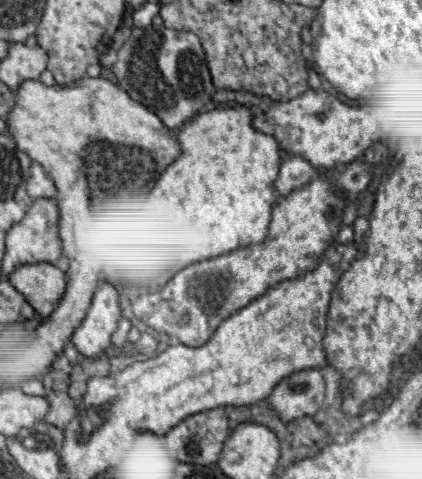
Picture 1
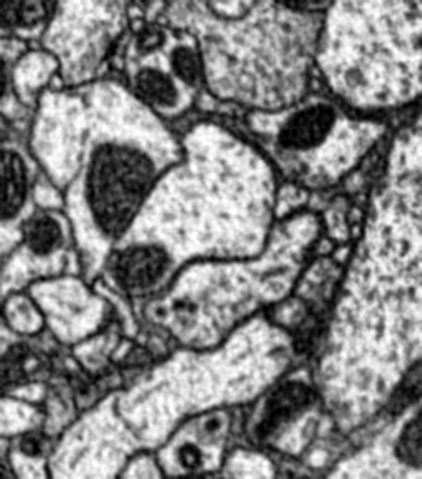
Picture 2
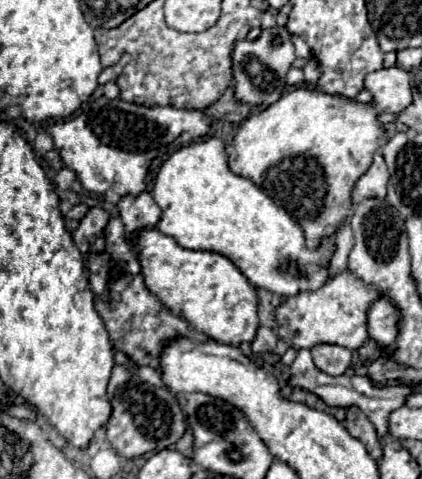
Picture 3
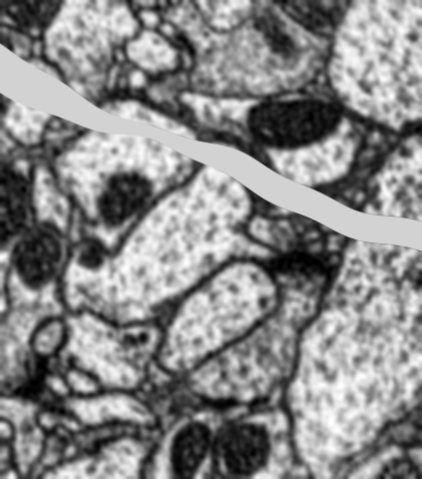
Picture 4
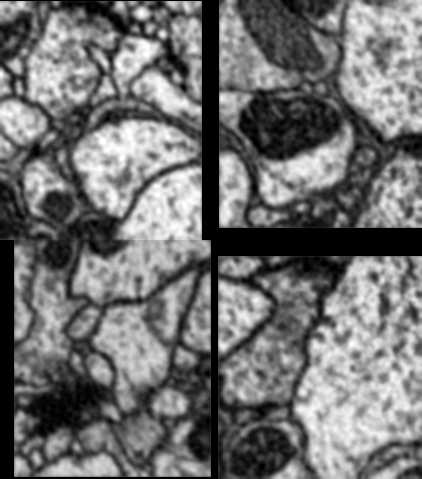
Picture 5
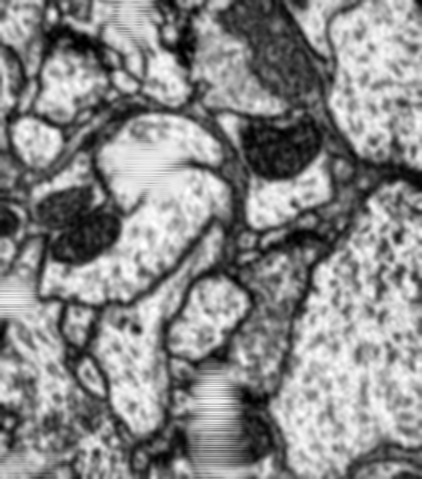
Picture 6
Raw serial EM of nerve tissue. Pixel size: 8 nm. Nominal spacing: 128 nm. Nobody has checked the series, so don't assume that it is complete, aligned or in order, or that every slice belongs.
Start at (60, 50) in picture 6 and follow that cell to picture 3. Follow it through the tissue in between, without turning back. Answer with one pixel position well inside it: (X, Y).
(328, 4)

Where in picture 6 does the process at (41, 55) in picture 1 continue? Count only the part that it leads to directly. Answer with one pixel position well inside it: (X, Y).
(38, 145)

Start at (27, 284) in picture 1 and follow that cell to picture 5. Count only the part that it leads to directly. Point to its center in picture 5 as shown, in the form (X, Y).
(139, 338)

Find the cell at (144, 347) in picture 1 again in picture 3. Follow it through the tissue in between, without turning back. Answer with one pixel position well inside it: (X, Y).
(265, 341)

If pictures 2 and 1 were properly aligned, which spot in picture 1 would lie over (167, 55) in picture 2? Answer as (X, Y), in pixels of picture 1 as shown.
(167, 59)

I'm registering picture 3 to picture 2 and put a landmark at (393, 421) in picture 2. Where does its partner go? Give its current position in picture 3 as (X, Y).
(30, 421)

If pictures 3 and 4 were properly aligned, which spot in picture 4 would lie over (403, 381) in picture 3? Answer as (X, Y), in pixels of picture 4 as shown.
(10, 391)

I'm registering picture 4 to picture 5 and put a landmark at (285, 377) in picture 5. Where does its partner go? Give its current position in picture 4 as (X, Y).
(269, 372)

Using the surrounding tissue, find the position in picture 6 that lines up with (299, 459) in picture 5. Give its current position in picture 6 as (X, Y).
(286, 443)

